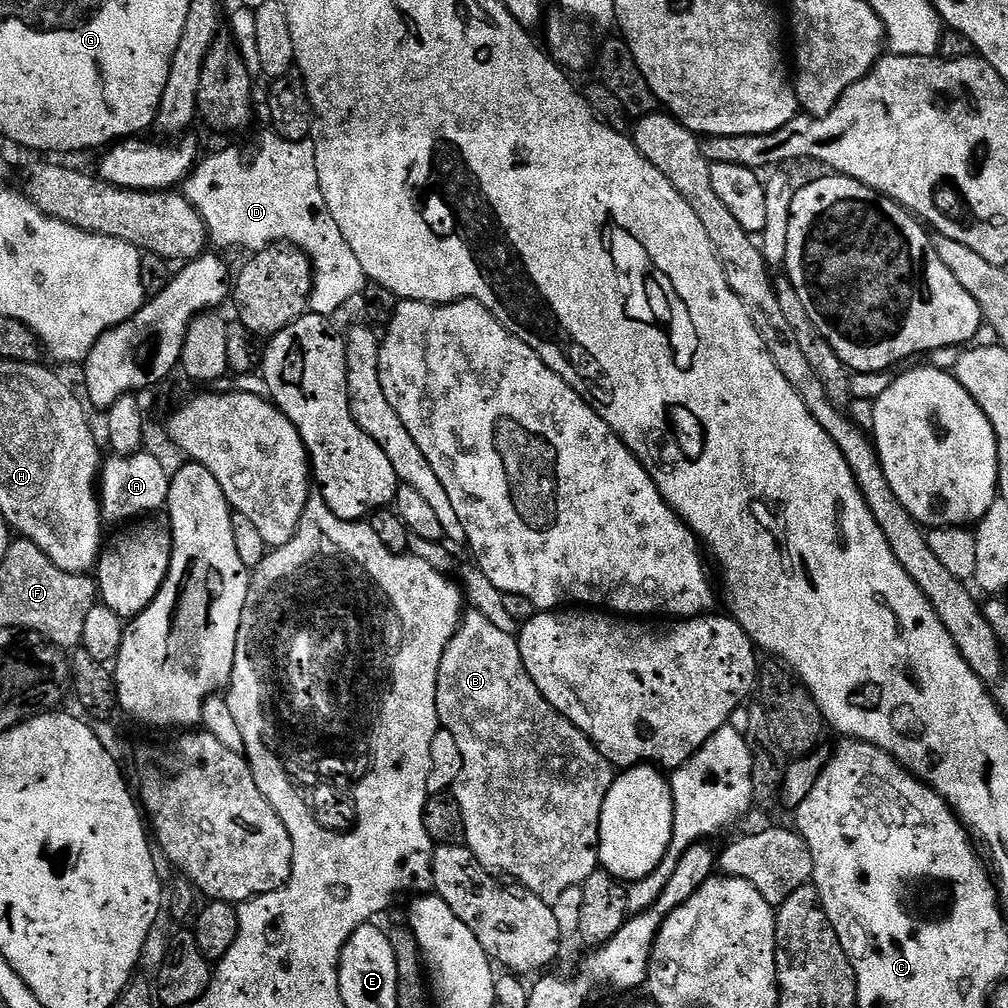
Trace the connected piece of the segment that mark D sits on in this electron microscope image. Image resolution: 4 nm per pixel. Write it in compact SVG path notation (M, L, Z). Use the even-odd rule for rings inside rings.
M279 134L264 136L256 153L249 160L236 148L225 152L205 155L192 170L192 175L182 185L182 195L198 210L208 231L209 241L220 248L245 248L248 254L255 254L270 244L293 244L308 253L312 259L312 293L308 299L309 309L317 316L332 318L339 308L344 308L352 299L359 297L366 287L362 262L350 250L350 242L342 238L338 222L326 206L322 186L318 182L316 146L311 139L287 140Z

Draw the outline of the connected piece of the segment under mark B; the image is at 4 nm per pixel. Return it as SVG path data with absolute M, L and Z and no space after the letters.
M473 610L465 611L460 625L456 627L456 633L450 638L450 642L442 654L442 662L438 666L436 701L438 702L440 723L443 728L450 730L450 734L454 734L454 742L458 742L458 750L462 754L462 770L454 785L454 795L464 819L464 844L476 855L478 862L493 873L503 874L505 877L519 882L528 891L538 894L538 898L549 902L556 900L558 894L570 890L570 886L583 886L586 878L590 878L590 874L598 871L600 819L602 818L602 806L606 802L606 794L614 779L614 766L592 745L592 741L588 737L582 735L562 713L554 710L554 706L550 706L550 702L546 702L546 698L538 690L538 686L534 686L534 682L522 662L517 637L502 634L482 614Z

